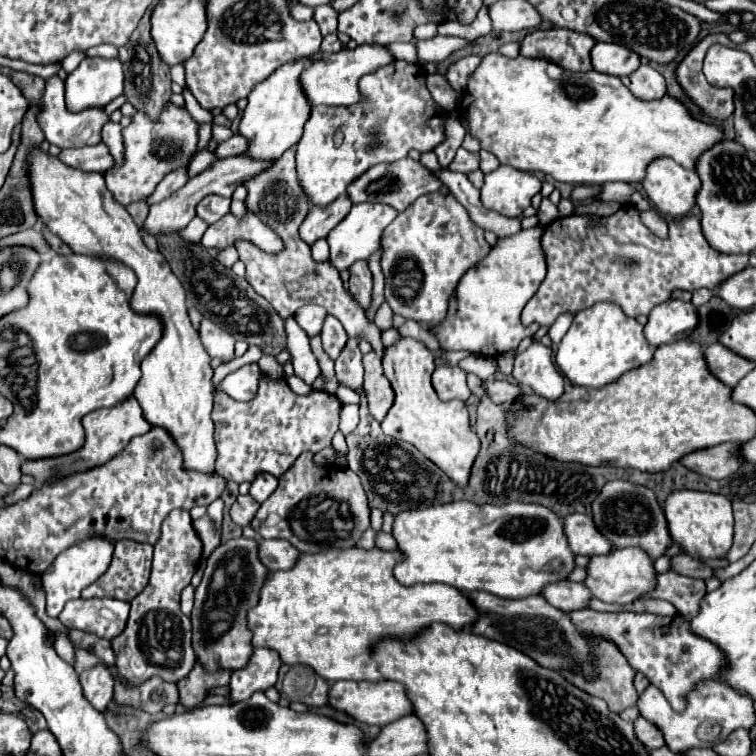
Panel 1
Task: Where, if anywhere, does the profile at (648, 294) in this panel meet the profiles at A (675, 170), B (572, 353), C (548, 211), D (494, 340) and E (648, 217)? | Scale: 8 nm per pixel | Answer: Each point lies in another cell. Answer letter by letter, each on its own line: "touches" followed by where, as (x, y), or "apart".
A: touches (680, 216)
B: touches (608, 301)
C: touches (552, 221)
D: touches (541, 283)
E: touches (652, 231)

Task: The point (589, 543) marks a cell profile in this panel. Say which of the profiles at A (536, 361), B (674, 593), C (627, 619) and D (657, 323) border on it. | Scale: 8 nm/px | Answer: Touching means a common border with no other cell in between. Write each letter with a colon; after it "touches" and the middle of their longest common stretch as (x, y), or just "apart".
A: apart
B: apart
C: apart
D: apart

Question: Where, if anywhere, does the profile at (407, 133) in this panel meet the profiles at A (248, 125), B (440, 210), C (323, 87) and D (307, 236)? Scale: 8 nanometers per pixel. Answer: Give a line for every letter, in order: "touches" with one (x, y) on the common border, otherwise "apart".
A: touches (303, 127)
B: apart
C: touches (359, 90)
D: touches (329, 205)

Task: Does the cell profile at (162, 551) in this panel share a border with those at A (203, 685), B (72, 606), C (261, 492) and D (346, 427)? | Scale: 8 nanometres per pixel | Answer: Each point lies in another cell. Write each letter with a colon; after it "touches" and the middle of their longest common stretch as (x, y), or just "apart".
A: touches (187, 675)
B: touches (125, 625)
C: apart
D: apart

